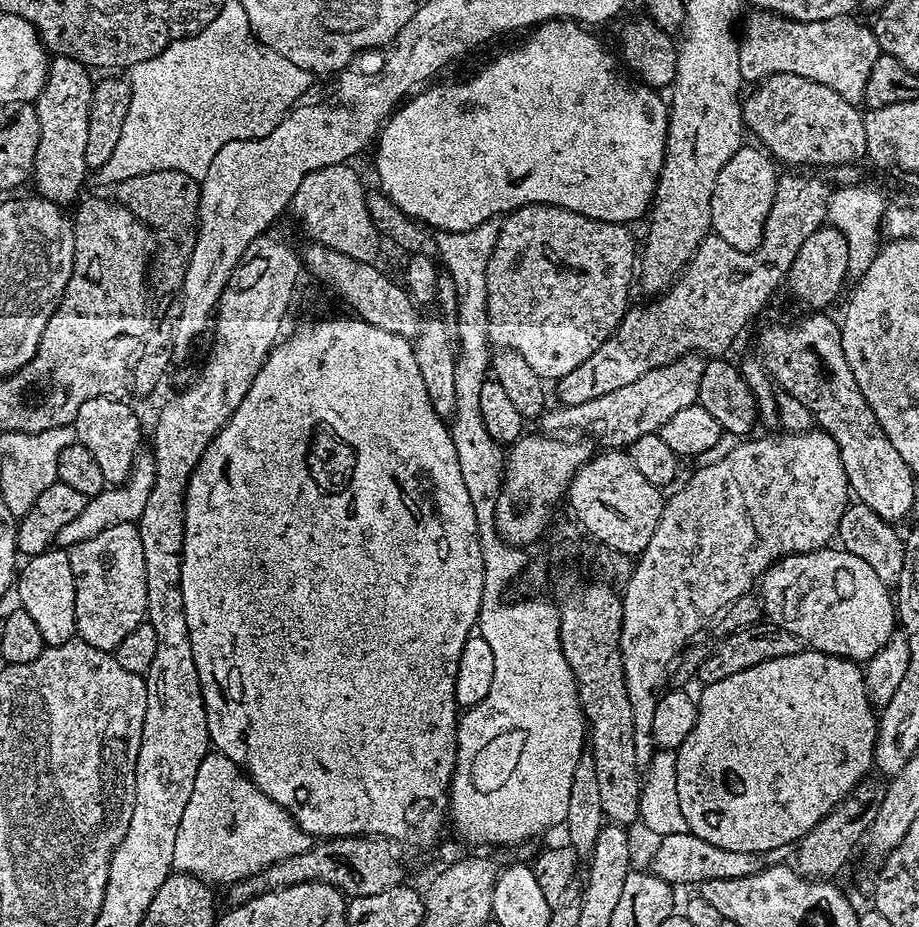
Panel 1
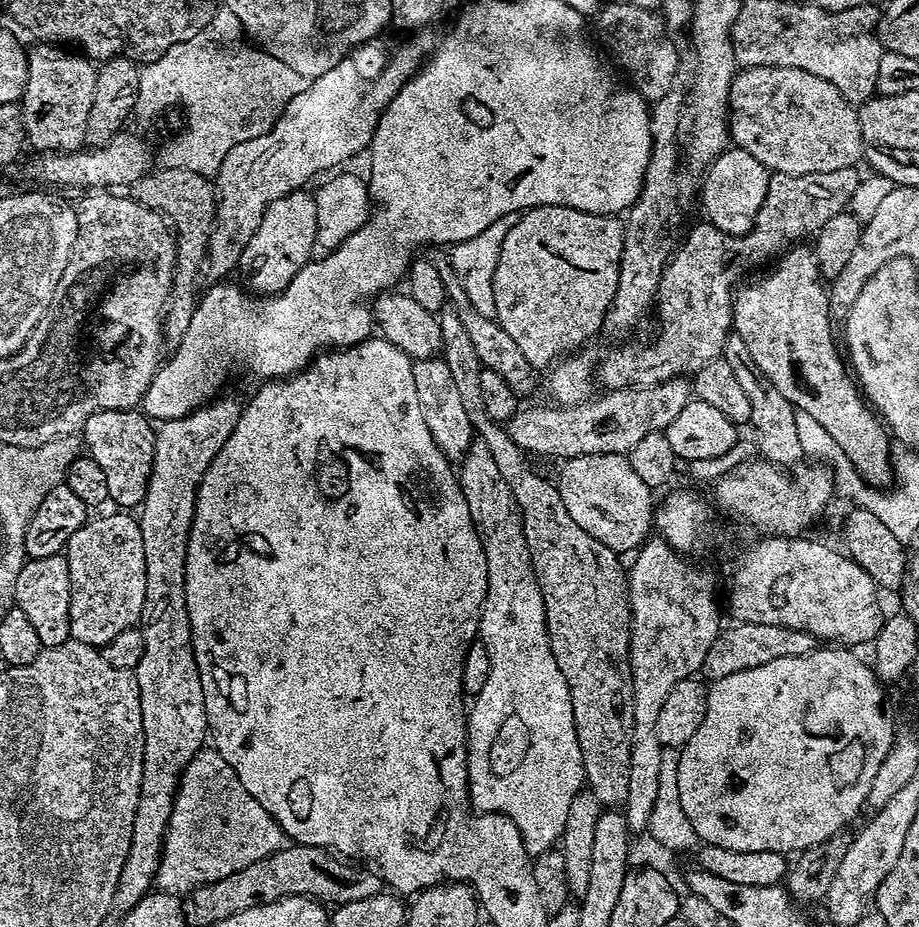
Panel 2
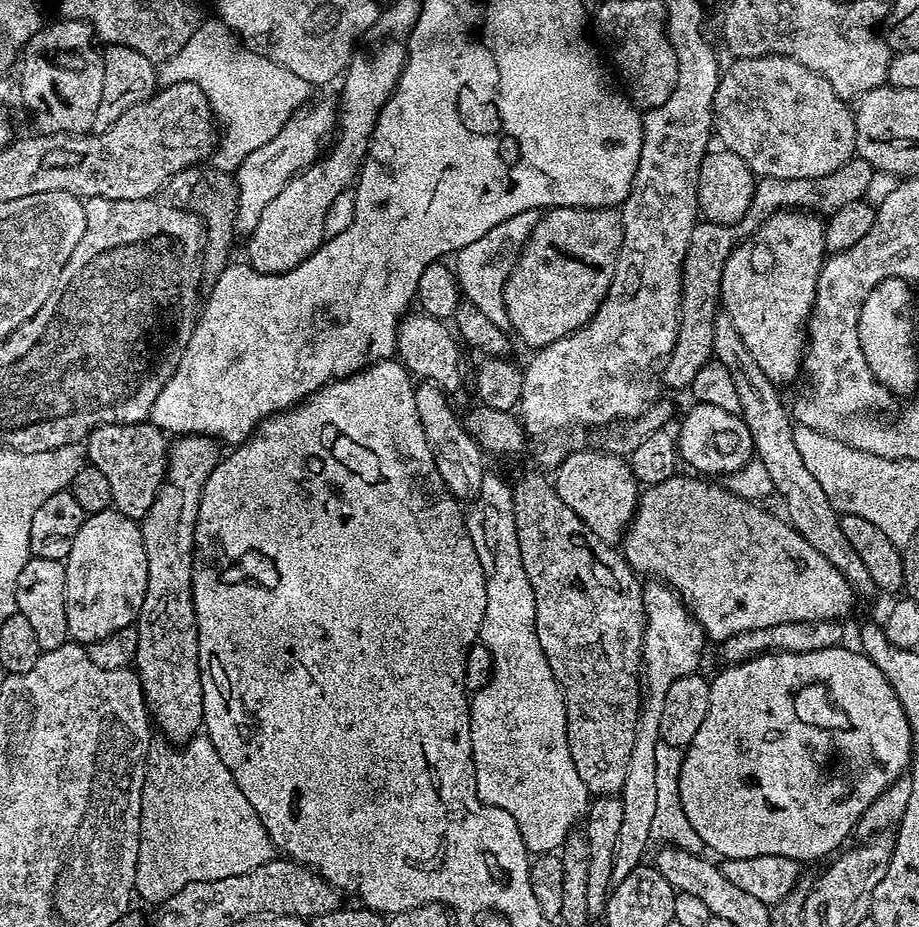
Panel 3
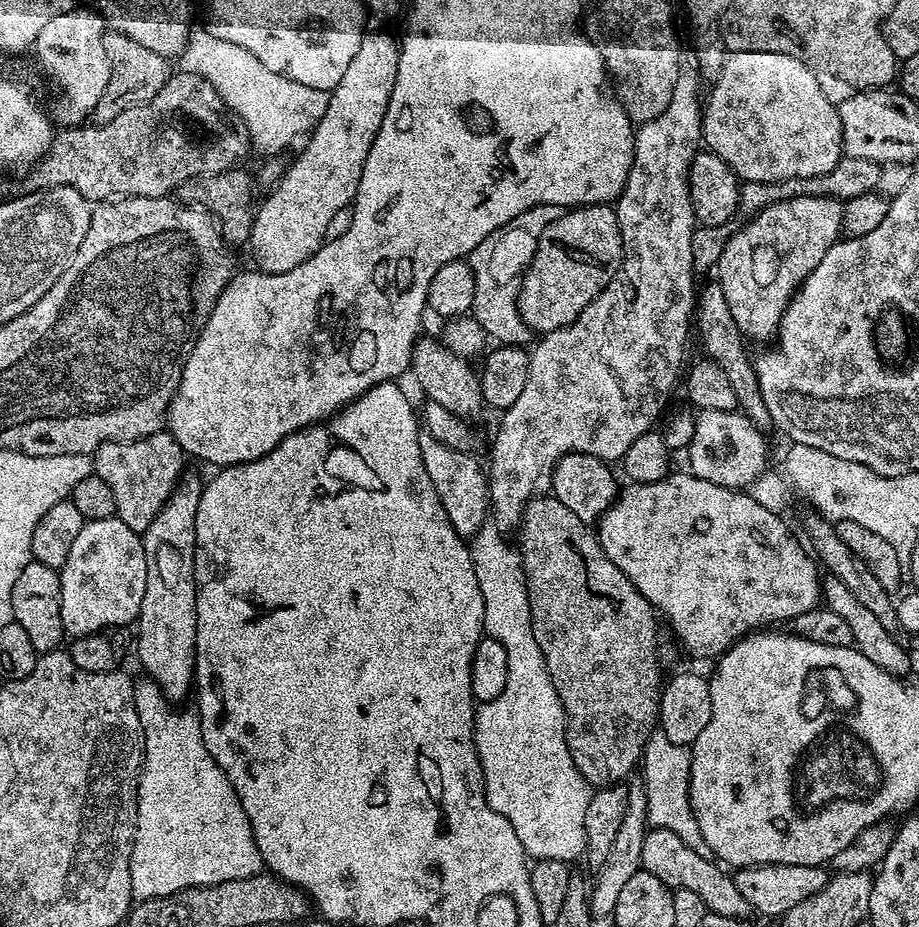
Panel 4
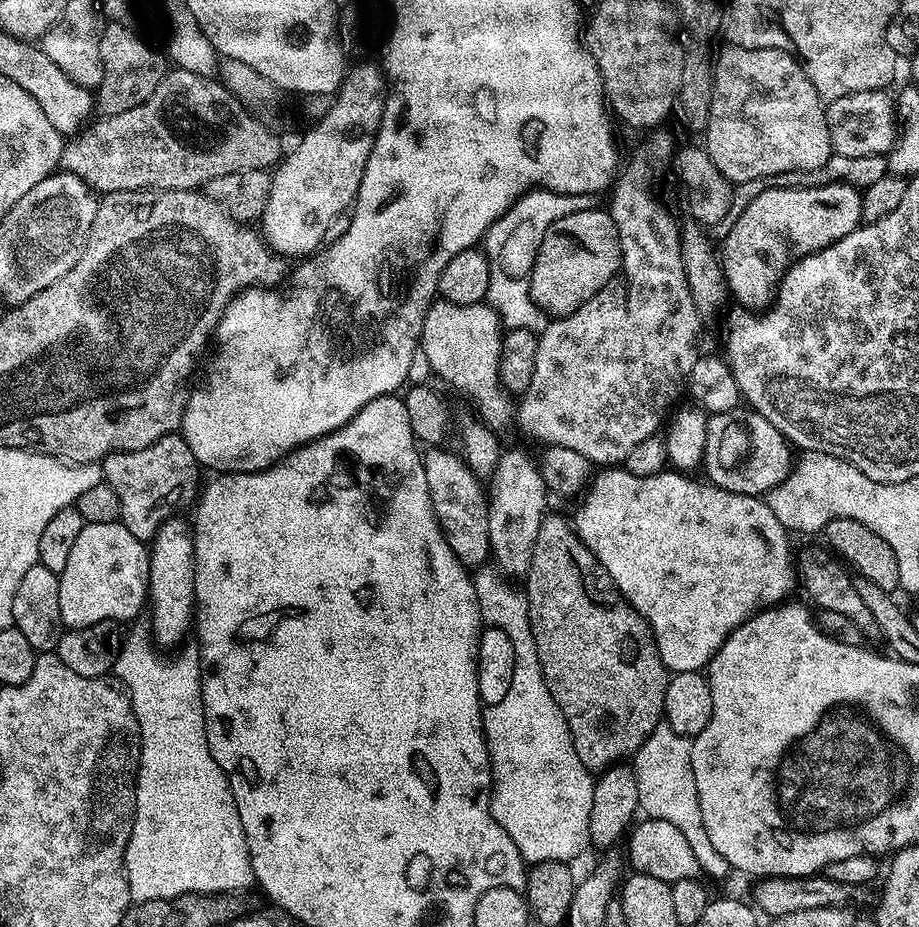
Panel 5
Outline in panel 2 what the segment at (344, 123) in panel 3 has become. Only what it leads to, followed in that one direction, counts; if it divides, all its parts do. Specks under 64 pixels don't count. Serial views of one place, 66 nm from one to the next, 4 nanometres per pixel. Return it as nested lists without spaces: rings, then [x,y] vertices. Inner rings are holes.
[[[300,189],[272,202],[258,230],[245,246],[241,259],[248,266],[253,293],[260,296],[276,295],[290,284],[311,259],[312,248],[315,249],[317,245],[317,204],[315,197],[307,192]]]

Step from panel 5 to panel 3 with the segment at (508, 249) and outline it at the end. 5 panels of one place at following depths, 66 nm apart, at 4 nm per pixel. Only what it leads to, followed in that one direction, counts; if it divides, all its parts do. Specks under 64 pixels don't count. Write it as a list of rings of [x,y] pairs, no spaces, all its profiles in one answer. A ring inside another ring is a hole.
[[[526,210],[522,214],[514,214],[514,218],[506,218],[506,222],[494,226],[494,230],[490,230],[490,234],[482,234],[482,238],[478,238],[478,242],[470,242],[470,246],[462,246],[462,250],[455,253],[454,271],[460,284],[461,293],[488,320],[500,328],[507,329],[510,326],[504,294],[504,282],[508,279],[510,264],[509,261],[504,261],[504,256],[500,251],[503,248],[513,248],[513,250],[523,248],[529,232],[540,221],[540,217],[541,213],[537,210]]]

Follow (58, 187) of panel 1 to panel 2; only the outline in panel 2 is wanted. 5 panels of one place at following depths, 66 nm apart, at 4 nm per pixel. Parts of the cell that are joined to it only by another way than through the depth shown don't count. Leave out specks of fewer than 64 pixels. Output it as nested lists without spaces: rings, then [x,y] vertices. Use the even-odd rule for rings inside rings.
[[[40,42],[35,45],[36,49],[28,52],[28,77],[24,87],[22,97],[22,107],[24,109],[24,134],[29,145],[36,147],[37,153],[42,152],[74,152],[85,147],[84,139],[86,138],[86,122],[90,119],[90,106],[94,106],[94,86],[96,85],[97,65],[89,60],[87,56],[76,50],[69,50],[64,46],[57,46],[47,42]]]

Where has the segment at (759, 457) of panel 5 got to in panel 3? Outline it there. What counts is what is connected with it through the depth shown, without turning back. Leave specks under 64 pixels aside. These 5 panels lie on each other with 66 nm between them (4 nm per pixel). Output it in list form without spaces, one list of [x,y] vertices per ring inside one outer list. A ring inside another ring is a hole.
[[[699,402],[691,406],[693,408],[685,414],[684,421],[680,424],[680,432],[677,431],[675,437],[679,459],[683,463],[685,460],[693,468],[689,468],[693,473],[720,478],[725,473],[739,471],[745,463],[753,459],[750,430],[746,430],[744,420],[739,414]]]

